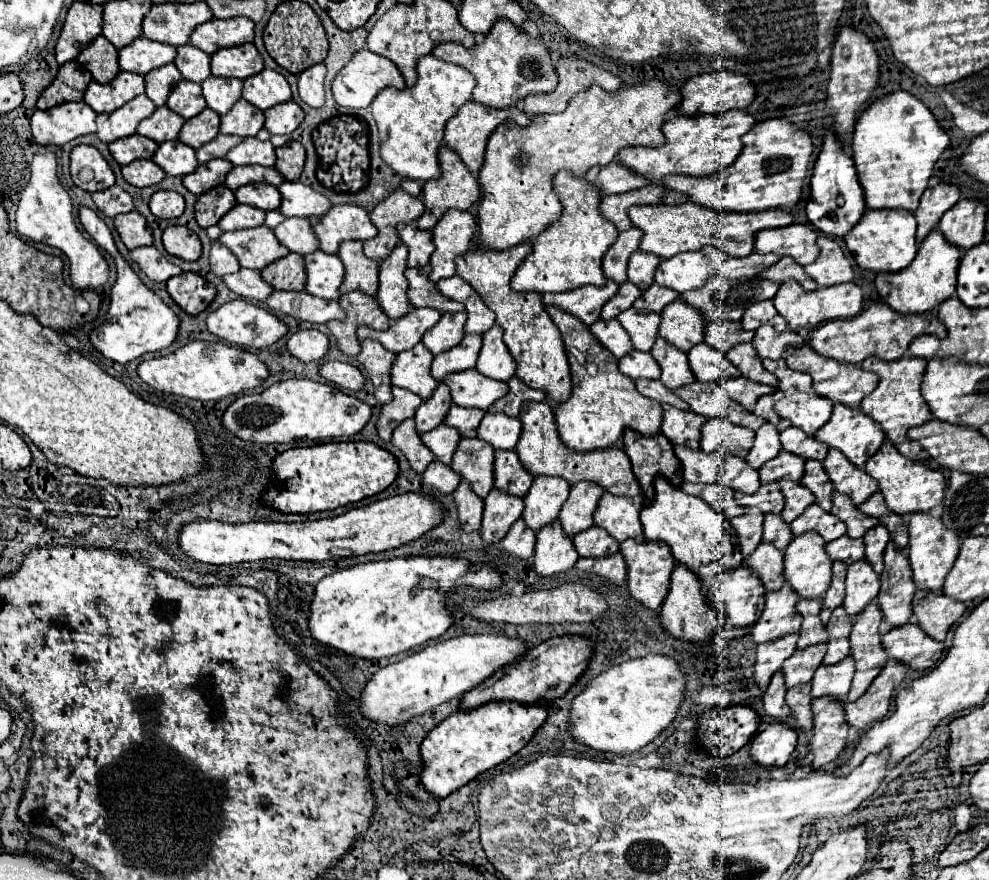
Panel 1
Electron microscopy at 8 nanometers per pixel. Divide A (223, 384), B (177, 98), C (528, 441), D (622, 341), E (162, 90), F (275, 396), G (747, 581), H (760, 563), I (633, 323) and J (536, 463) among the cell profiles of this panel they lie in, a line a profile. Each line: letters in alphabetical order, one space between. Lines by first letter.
A
B
C J
D
E
F
G
H
I

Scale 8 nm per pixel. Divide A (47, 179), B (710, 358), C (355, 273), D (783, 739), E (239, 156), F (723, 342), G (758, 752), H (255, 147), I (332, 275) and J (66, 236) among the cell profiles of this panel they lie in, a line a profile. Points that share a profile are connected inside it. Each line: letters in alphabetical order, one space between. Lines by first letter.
A J
B
C
D G
E H
F
I

